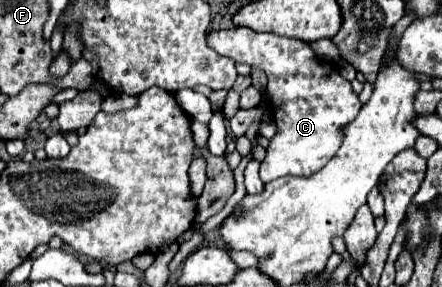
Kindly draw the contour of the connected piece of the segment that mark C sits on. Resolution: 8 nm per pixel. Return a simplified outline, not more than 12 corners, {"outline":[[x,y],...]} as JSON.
{"outline":[[211,31],[219,55],[267,73],[277,135],[263,183],[309,177],[361,103],[309,43]]}

